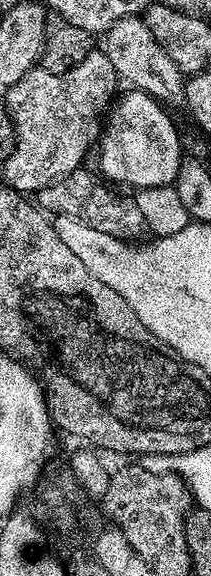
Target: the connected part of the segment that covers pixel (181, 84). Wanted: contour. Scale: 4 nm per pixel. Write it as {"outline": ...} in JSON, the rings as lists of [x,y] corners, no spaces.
{"outline":[[[127,17],[116,21],[104,33],[104,50],[108,61],[112,61],[112,69],[118,74],[119,80],[123,84],[129,85],[133,90],[142,91],[146,95],[151,95],[163,105],[170,103],[185,104],[185,89],[187,80],[184,78],[181,69],[160,49],[156,37],[148,29],[145,18]]]}

